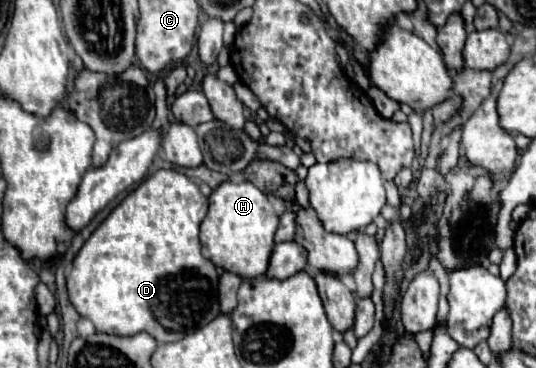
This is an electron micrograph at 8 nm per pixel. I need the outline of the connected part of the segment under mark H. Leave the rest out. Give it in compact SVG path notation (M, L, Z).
M223 181L209 195L209 211L201 223L203 255L217 267L237 273L239 277L257 277L267 271L277 229L277 213L269 197L251 181Z

